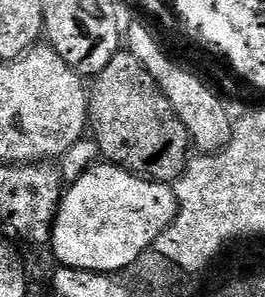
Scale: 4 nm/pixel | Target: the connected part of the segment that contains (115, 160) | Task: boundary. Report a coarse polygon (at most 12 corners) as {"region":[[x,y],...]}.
{"region":[[129,51],[89,85],[106,160],[149,181],[183,176],[193,142]]}

